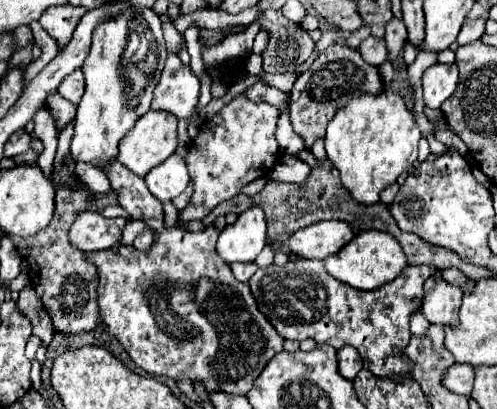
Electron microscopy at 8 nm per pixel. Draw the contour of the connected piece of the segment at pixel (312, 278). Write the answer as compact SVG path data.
M290 260L284 266L268 266L268 268L258 268L256 274L250 278L250 290L252 296L258 302L260 312L272 322L272 326L278 330L282 338L288 340L306 340L314 338L316 342L328 342L334 348L342 346L354 346L358 354L362 356L364 368L374 372L376 376L390 376L390 378L400 378L410 372L410 364L402 358L402 350L410 340L410 328L408 328L408 318L410 314L420 306L420 300L424 296L422 284L426 278L430 278L432 266L412 266L408 264L396 280L384 284L384 288L376 288L372 292L364 290L352 290L352 286L340 284L340 280L332 278L324 266L322 260Z

